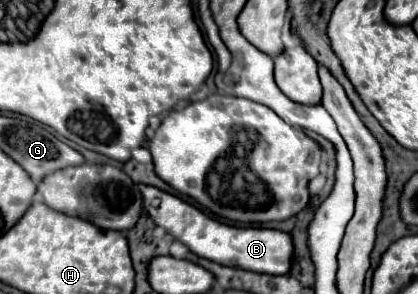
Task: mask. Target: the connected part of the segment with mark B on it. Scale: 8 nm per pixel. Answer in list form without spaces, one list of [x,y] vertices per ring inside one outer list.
[[[140,185],[144,207],[148,207],[148,215],[154,219],[156,225],[164,227],[168,235],[172,235],[176,241],[184,243],[194,255],[206,257],[220,265],[230,265],[246,271],[256,273],[288,273],[290,261],[292,261],[292,237],[282,231],[274,229],[262,229],[262,227],[232,227],[220,221],[210,219],[194,205],[164,193],[150,185]]]

